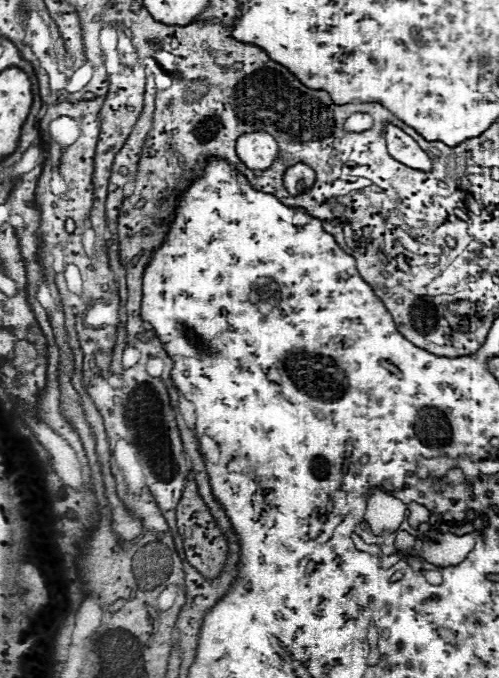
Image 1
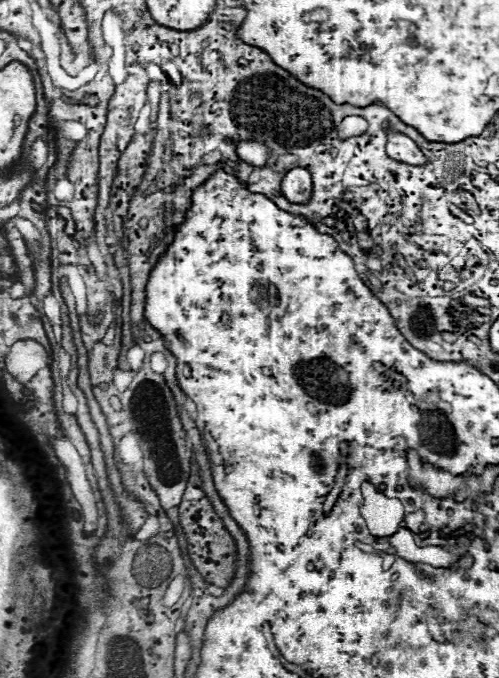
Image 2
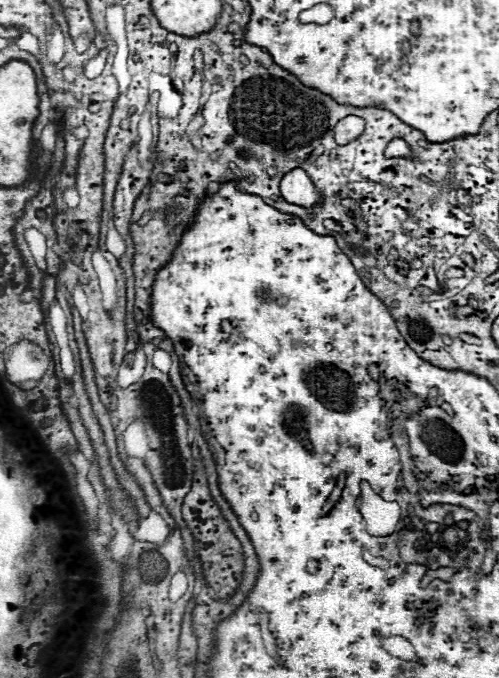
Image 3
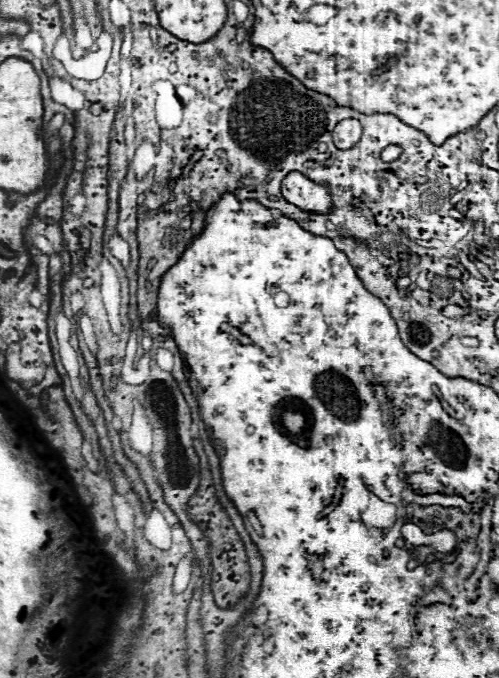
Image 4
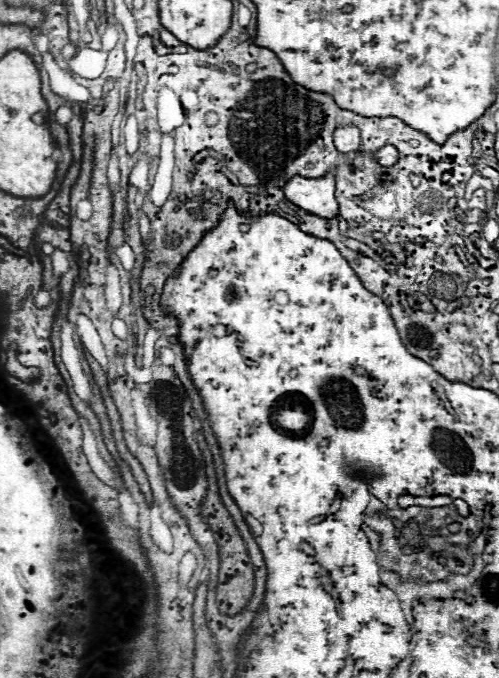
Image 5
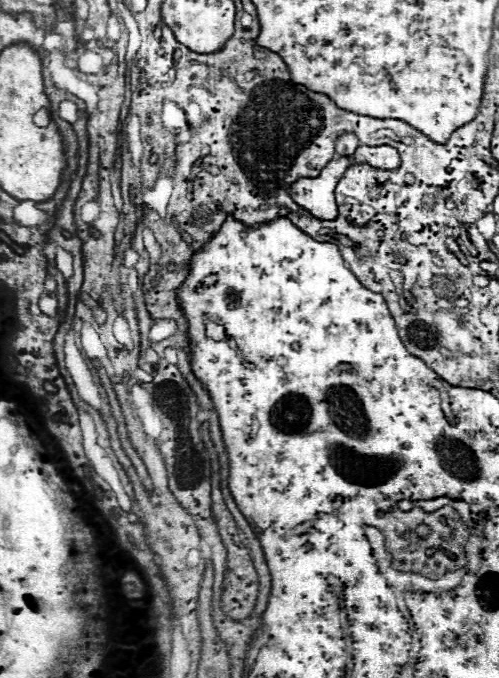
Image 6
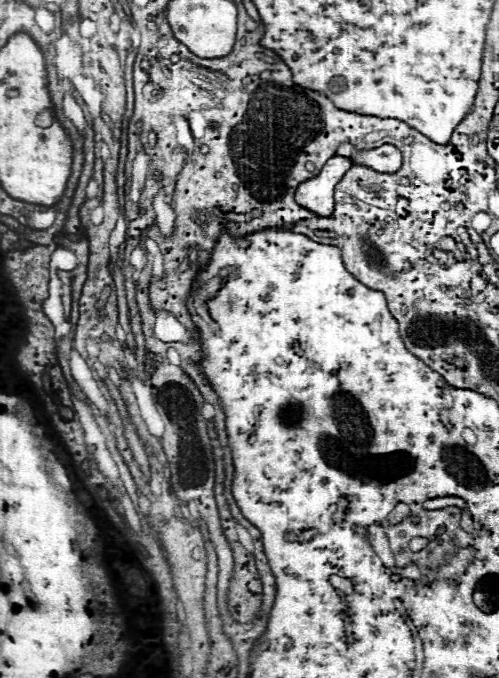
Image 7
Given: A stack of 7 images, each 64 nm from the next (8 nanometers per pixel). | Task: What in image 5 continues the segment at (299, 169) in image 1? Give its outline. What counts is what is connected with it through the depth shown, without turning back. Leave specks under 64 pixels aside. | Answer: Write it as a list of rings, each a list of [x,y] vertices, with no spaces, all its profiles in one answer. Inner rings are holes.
[[[330,174],[324,178],[292,176],[284,186],[284,194],[292,200],[292,204],[316,216],[334,218],[338,214],[338,204],[334,200],[334,178]]]

